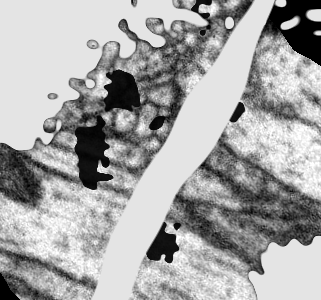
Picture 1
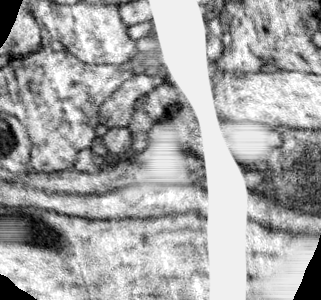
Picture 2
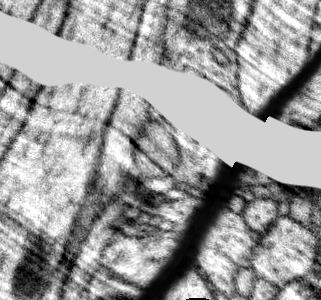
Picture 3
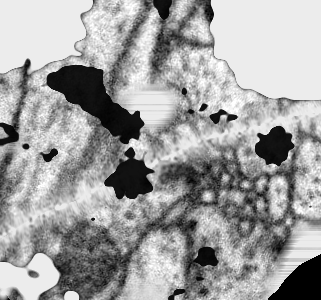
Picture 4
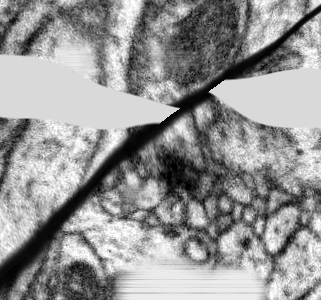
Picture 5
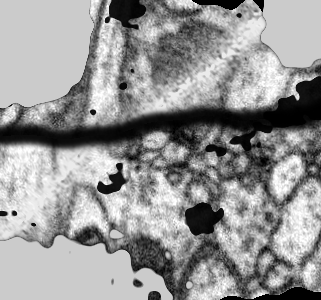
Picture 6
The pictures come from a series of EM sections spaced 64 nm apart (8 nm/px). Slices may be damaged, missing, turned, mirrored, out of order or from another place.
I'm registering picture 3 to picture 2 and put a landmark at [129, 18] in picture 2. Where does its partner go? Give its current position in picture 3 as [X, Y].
[251, 220]

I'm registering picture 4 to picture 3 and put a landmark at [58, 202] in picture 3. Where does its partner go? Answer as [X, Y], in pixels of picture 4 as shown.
[108, 49]

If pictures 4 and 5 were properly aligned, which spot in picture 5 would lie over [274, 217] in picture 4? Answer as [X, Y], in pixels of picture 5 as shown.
[291, 207]

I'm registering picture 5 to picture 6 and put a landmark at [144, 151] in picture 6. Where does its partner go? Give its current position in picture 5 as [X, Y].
[135, 209]

